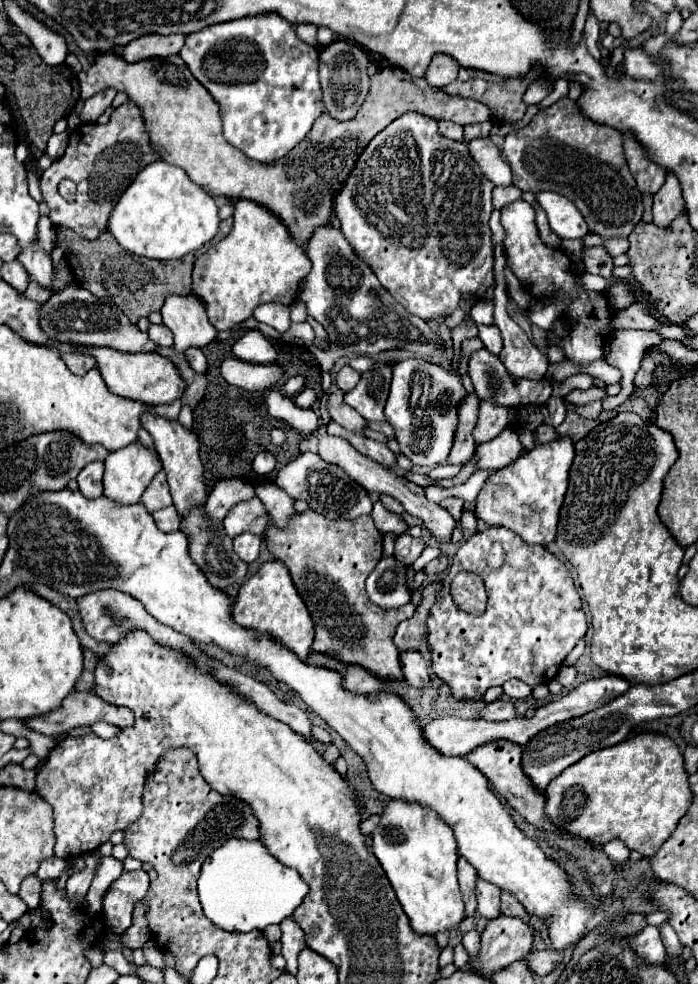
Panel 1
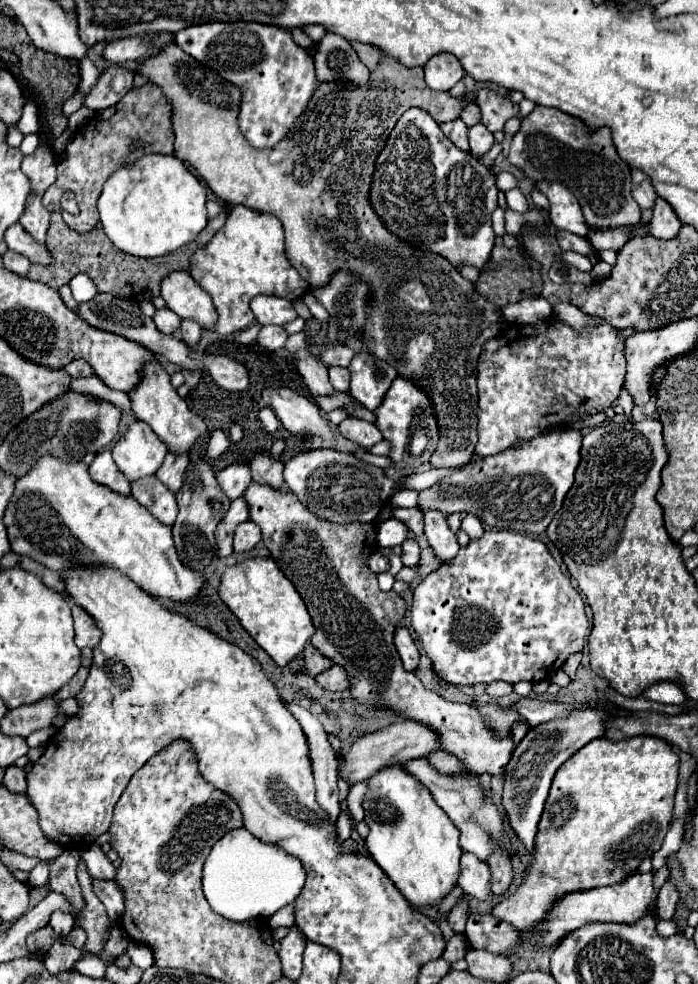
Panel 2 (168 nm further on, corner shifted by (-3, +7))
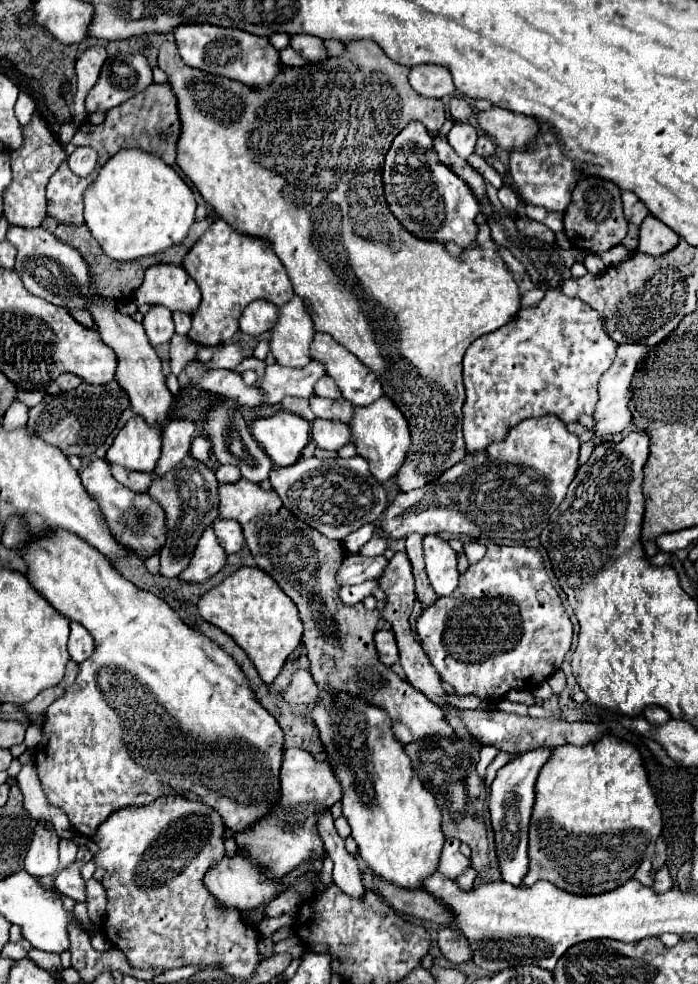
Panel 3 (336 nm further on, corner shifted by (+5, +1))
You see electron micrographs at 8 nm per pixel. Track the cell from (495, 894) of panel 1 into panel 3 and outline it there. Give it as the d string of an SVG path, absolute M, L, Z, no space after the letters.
M446 839L444 849L442 849L438 871L444 877L448 877L448 879L458 879L472 865L470 859L460 853L458 847L460 847L460 841L458 839Z

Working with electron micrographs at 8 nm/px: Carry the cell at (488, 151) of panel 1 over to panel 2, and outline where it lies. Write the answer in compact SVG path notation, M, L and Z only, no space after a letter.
M478 123L468 127L468 141L470 141L470 153L480 157L494 145L494 135L488 133L488 129L482 123Z

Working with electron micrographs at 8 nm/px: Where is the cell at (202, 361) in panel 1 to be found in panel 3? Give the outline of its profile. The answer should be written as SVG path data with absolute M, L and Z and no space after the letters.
M176 311L174 313L174 325L176 325L178 335L186 335L190 331L190 315Z

